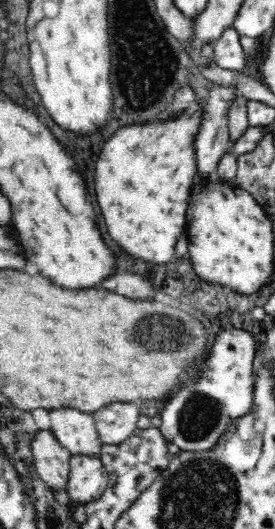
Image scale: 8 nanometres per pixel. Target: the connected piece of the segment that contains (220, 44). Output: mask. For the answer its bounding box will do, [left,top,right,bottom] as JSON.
[213,25,248,71]

